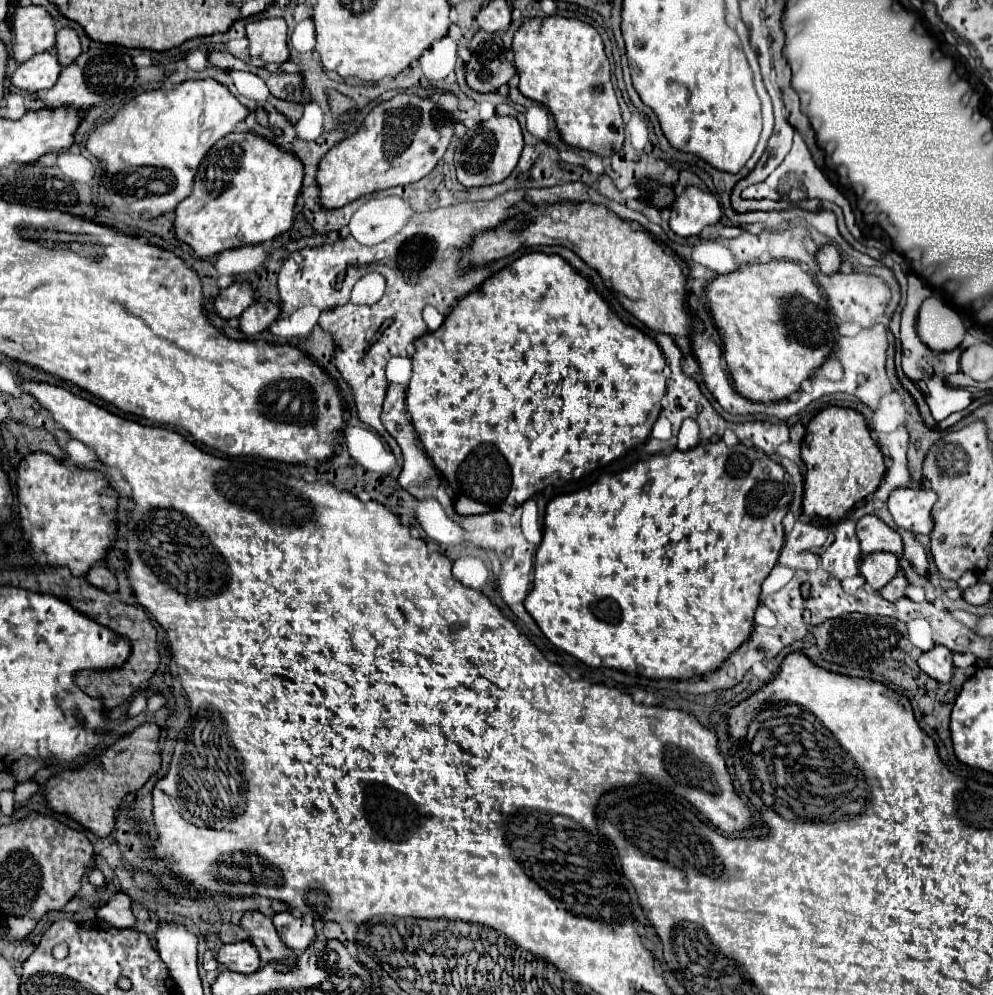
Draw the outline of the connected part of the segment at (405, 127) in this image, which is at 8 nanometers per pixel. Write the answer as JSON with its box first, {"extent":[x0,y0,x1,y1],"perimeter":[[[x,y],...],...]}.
{"extent":[316,93,458,209],"perimeter":[[[398,93],[390,101],[378,103],[354,135],[336,143],[322,157],[316,171],[320,205],[340,209],[362,195],[420,181],[446,153],[456,115],[458,101],[448,93],[434,93],[426,99]]]}

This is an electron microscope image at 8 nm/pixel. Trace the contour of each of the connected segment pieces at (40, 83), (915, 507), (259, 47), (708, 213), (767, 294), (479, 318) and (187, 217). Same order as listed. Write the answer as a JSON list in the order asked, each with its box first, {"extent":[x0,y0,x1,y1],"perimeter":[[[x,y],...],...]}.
[{"extent":[10,53,62,93],"perimeter":[[[38,53],[18,65],[18,69],[10,75],[10,83],[28,93],[36,93],[40,89],[50,89],[56,83],[60,69],[62,67],[56,61],[56,53]]]},{"extent":[886,487,936,535],"perimeter":[[[896,487],[890,493],[886,507],[898,527],[902,527],[910,533],[928,535],[932,531],[930,511],[932,511],[934,503],[936,503],[936,493],[932,489]]]},{"extent":[246,19,290,63],"perimeter":[[[256,19],[246,25],[246,37],[250,41],[248,51],[254,61],[260,63],[284,63],[290,57],[288,29],[284,19]]]},{"extent":[670,185,720,237],"perimeter":[[[690,185],[670,205],[670,229],[680,237],[696,237],[706,225],[718,223],[720,215],[716,197]]]},{"extent":[704,261,836,403],"perimeter":[[[768,261],[768,263],[750,263],[750,265],[742,265],[738,267],[736,271],[732,273],[726,273],[726,275],[718,275],[714,281],[706,283],[704,285],[704,299],[706,299],[706,307],[710,309],[712,313],[712,319],[720,331],[720,337],[722,337],[722,353],[724,353],[724,361],[728,365],[728,371],[730,371],[730,377],[732,377],[732,383],[734,383],[734,389],[744,395],[746,399],[750,401],[762,401],[762,403],[770,403],[770,401],[782,401],[782,399],[788,399],[790,393],[798,391],[802,381],[806,381],[822,363],[824,359],[828,357],[828,353],[832,351],[832,347],[836,345],[836,337],[834,337],[834,315],[832,311],[828,309],[828,305],[824,303],[824,299],[820,297],[820,291],[812,279],[812,275],[808,271],[804,271],[798,263],[792,263],[792,261]]]},{"extent":[406,253,666,515],"perimeter":[[[546,253],[522,255],[512,265],[504,267],[500,273],[496,273],[484,285],[480,285],[480,289],[468,293],[468,297],[462,297],[438,331],[426,333],[426,337],[414,341],[412,367],[414,373],[408,385],[406,407],[426,455],[432,459],[434,467],[448,483],[448,489],[454,493],[458,515],[490,513],[502,509],[504,505],[520,507],[526,499],[534,497],[548,485],[556,485],[560,481],[576,481],[596,471],[598,467],[626,455],[630,449],[634,449],[650,437],[652,425],[656,423],[662,409],[660,401],[666,393],[666,379],[662,375],[666,361],[658,343],[640,329],[626,325],[596,293],[590,281],[576,273],[560,255]]]},{"extent":[174,133,304,257],"perimeter":[[[228,133],[206,153],[194,177],[192,193],[176,205],[174,235],[178,241],[188,243],[200,257],[212,257],[242,245],[266,243],[292,227],[302,177],[304,167],[292,153],[276,149],[276,145],[264,141],[264,137],[256,137],[256,133]]]}]

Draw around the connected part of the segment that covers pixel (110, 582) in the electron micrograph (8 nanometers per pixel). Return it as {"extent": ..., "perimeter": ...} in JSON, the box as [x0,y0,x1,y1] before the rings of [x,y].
{"extent":[86,565,118,593],"perimeter":[[[94,565],[94,567],[88,571],[86,579],[88,579],[94,587],[98,587],[98,589],[102,589],[102,591],[106,591],[106,593],[114,593],[114,591],[118,589],[116,575],[114,575],[108,567],[104,567],[104,565]]]}

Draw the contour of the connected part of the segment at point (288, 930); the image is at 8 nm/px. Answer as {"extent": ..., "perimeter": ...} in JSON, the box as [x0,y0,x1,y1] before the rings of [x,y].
{"extent":[274,913,314,953],"perimeter":[[[280,913],[274,915],[274,927],[280,935],[280,939],[294,951],[302,953],[314,943],[314,927],[304,923],[302,919],[296,919],[292,913]]]}

